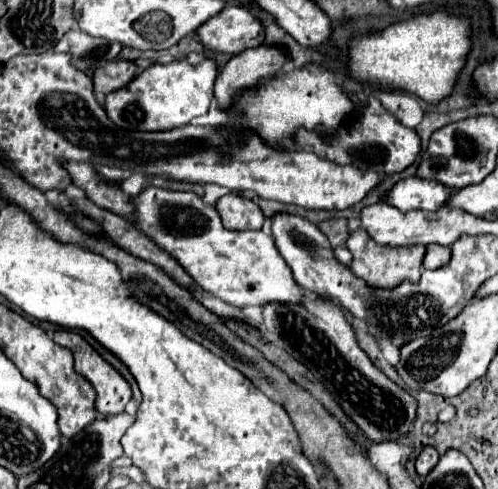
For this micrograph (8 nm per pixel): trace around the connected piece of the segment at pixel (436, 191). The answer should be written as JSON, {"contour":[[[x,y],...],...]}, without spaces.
{"contour":[[[409,177],[395,183],[395,187],[383,197],[383,203],[399,207],[399,211],[413,211],[413,209],[427,209],[437,211],[447,199],[451,191],[441,183]]]}

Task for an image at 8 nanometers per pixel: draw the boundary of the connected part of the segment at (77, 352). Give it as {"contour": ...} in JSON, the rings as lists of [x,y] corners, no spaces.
{"contour":[[[59,329],[59,331],[53,333],[53,341],[59,343],[59,345],[63,345],[63,347],[69,347],[69,349],[73,351],[77,373],[81,373],[81,375],[93,385],[93,389],[95,389],[95,393],[97,393],[97,399],[95,399],[97,411],[99,411],[101,415],[121,413],[121,411],[125,409],[129,397],[131,397],[131,387],[129,387],[129,383],[125,381],[125,377],[123,377],[111,363],[107,363],[79,333],[69,331],[69,329]]]}

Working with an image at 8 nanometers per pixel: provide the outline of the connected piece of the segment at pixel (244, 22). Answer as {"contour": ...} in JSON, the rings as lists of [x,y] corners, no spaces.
{"contour":[[[243,5],[225,7],[215,17],[207,19],[197,29],[199,43],[215,53],[239,55],[245,49],[259,47],[263,43],[263,27],[253,13]]]}

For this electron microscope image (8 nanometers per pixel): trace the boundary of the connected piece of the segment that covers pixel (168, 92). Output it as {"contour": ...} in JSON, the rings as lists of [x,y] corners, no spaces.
{"contour":[[[181,59],[181,61],[173,61],[173,63],[155,63],[153,67],[141,71],[129,85],[125,85],[119,91],[113,91],[105,97],[105,111],[107,117],[123,129],[131,129],[131,131],[167,131],[167,129],[175,129],[181,125],[187,125],[191,119],[205,115],[211,101],[213,101],[213,83],[217,77],[217,65],[215,61],[203,61],[197,65],[191,65],[189,61]]]}

